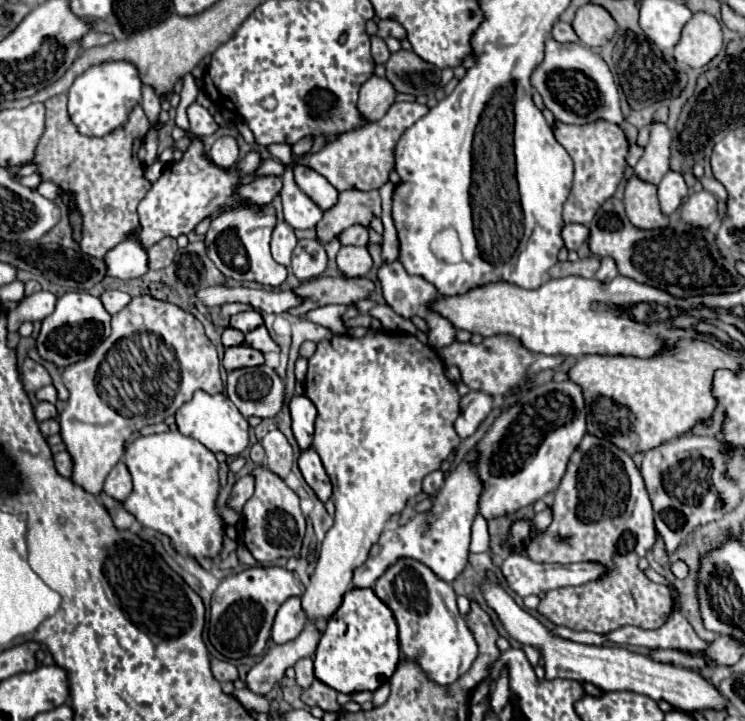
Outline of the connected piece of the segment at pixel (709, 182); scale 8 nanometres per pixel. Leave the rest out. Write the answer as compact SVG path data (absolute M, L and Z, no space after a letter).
M702 176L697 179L701 182L705 190L712 192L720 200L724 202L727 201L728 194L725 187L714 177L708 178L708 177Z

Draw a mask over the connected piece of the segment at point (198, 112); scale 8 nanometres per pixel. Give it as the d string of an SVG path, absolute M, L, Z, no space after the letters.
M192 103L188 107L188 119L190 119L190 127L192 127L192 133L196 137L208 137L208 135L214 135L220 125L214 121L214 117L208 113L208 109L204 109L202 105L198 103Z

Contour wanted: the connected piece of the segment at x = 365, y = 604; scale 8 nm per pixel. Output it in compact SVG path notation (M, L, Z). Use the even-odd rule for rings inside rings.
M352 589L342 605L328 619L314 657L316 677L340 693L376 691L388 681L398 665L398 627L392 611L376 597L372 589Z

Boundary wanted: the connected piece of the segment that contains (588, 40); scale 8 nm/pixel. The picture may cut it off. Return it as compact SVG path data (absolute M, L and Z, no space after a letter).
M594 3L582 5L576 11L576 19L572 21L572 27L586 47L602 47L606 45L614 33L616 33L616 21L610 17L610 13Z

